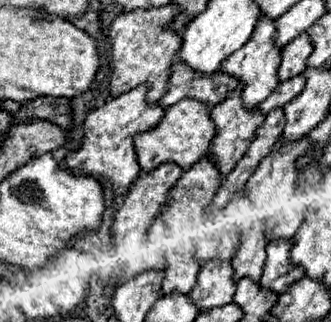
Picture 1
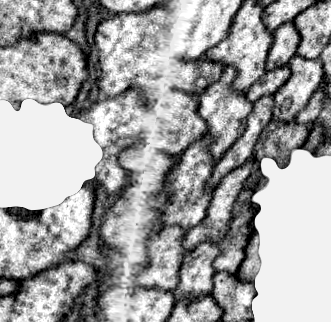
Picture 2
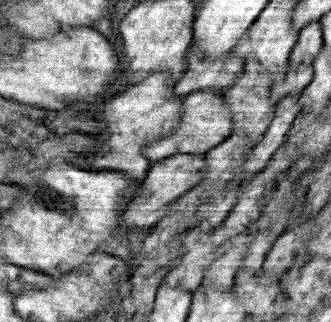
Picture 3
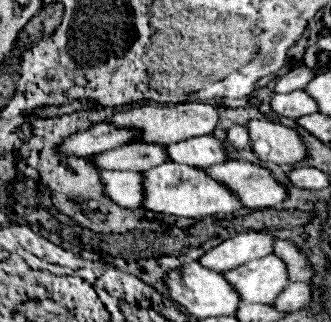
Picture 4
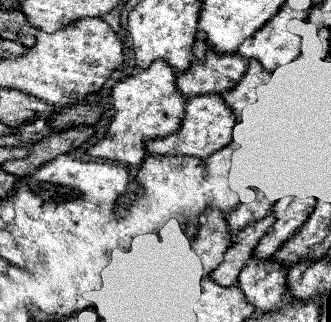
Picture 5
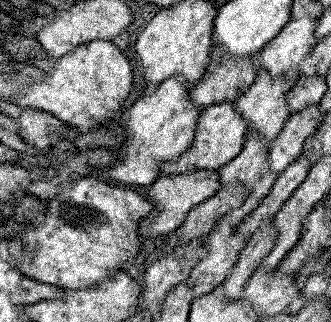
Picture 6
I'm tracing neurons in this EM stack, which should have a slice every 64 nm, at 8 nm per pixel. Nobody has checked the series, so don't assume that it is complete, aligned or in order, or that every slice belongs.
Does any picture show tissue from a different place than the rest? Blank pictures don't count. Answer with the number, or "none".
4

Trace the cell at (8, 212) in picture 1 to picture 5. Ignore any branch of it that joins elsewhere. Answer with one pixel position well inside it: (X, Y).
(65, 209)

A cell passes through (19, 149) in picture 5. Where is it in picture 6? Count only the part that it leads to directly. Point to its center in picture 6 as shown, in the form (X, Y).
(10, 185)

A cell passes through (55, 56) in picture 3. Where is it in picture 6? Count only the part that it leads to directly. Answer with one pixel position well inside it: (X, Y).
(88, 88)

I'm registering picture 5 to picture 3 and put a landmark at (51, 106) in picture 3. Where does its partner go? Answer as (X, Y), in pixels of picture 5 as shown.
(48, 99)

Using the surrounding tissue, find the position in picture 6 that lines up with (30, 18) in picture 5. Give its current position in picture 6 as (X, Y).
(40, 40)

